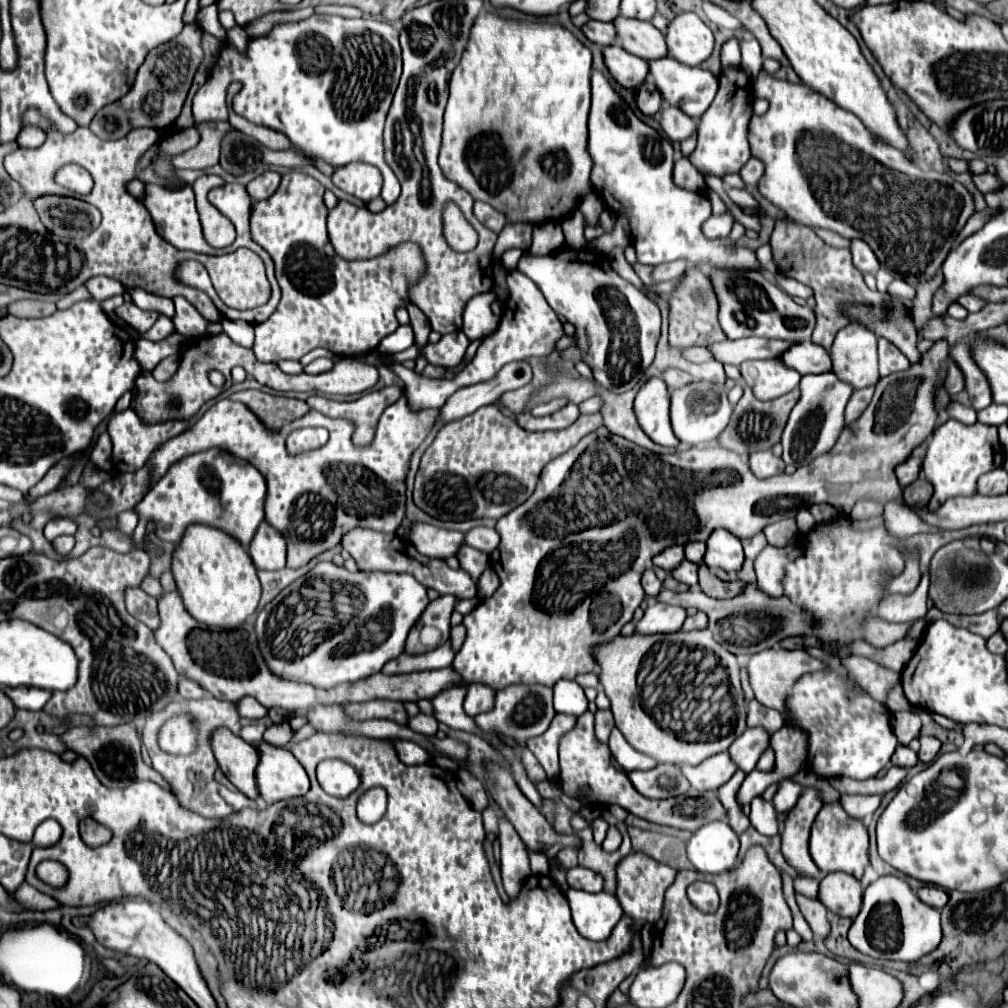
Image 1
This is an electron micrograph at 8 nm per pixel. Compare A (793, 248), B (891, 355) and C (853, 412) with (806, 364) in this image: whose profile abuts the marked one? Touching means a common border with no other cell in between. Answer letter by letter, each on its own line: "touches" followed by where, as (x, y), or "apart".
A: touches (820, 344)
B: apart
C: apart

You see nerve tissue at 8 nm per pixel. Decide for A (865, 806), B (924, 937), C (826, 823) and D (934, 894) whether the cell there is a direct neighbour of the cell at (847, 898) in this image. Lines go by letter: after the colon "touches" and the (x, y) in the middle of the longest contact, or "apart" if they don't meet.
A: apart
B: touches (860, 906)
C: touches (842, 871)
D: apart

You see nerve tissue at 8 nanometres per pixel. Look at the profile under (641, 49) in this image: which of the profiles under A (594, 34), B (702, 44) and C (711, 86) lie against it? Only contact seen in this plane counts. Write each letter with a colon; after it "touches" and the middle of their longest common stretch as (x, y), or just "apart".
A: touches (617, 31)
B: touches (666, 45)
C: touches (659, 59)

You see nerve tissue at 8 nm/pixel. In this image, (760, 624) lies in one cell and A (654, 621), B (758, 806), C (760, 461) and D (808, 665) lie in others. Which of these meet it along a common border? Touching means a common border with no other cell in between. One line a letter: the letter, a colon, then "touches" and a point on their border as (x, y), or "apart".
A: touches (671, 604)
B: apart
C: apart
D: touches (761, 651)

